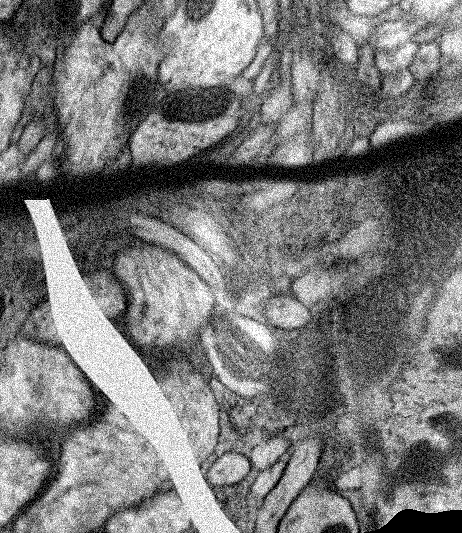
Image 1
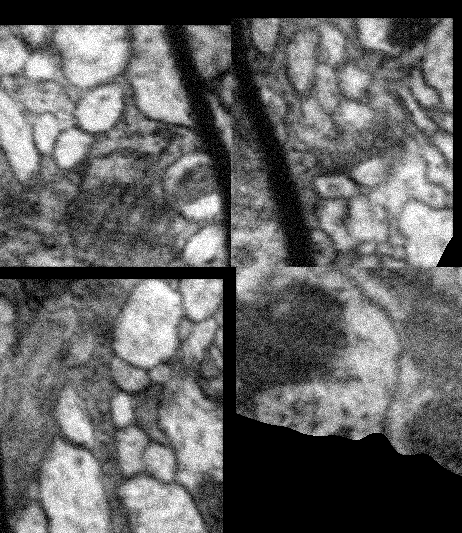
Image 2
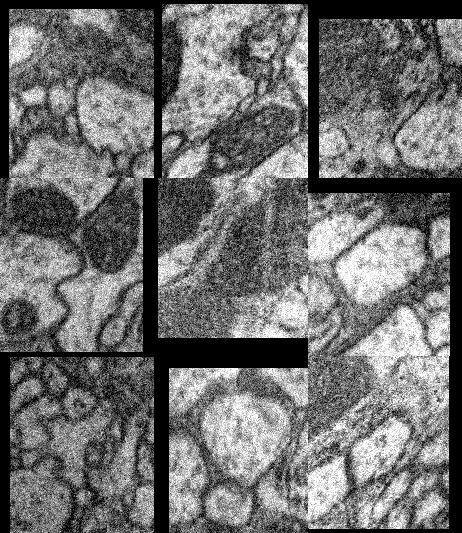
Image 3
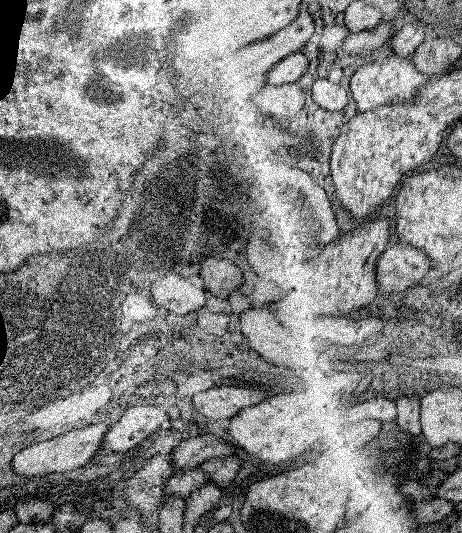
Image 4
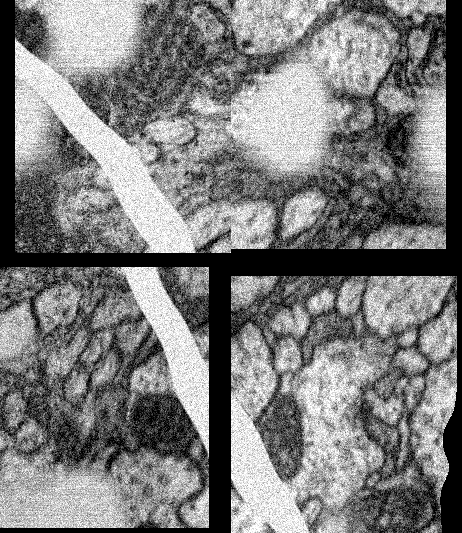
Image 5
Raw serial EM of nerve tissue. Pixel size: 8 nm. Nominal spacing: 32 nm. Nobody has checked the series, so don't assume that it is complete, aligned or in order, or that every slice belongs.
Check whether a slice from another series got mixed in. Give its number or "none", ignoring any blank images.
none

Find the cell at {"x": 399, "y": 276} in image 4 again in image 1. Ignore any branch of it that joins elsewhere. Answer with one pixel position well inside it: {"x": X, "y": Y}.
{"x": 98, "y": 294}

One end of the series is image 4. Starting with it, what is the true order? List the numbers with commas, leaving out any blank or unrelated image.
4, 1, 2, 5, 3

